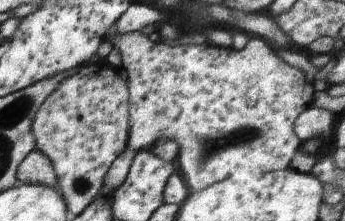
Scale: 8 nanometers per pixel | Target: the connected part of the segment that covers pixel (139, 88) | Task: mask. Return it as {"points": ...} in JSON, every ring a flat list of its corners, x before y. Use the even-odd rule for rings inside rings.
{"points":[[115,24,111,25,111,29,107,29,106,41,109,41,113,46,119,48,122,55,121,68,127,73,127,87,129,90,129,123,130,128,128,131,128,142,125,151,119,155,111,167,107,170,105,175,101,194,106,195,109,192,117,189,129,173,131,167,131,161,133,157,139,153,139,151,149,150,157,141,174,141,175,145,178,145,179,165,181,165,181,171,183,175,187,177,187,183,189,184,190,191,203,191,206,187,213,185,214,183,226,180,227,177,243,177,250,173,271,173,275,171,283,171,291,167,292,159,297,150,301,147,302,141,295,135,293,125,295,125,295,118,299,117,303,111,311,107,313,103,313,96,315,95,313,81,309,82,307,76,303,71,295,67,291,67,287,64,279,55,273,50,269,43,264,38,257,38,251,36,249,41,245,44,243,49,237,51,233,47,223,48,219,46,213,46,201,38,199,35,189,35,185,39,176,43,167,43,166,41,153,42,149,40,149,36,142,32,131,33,117,33,117,27]]}

